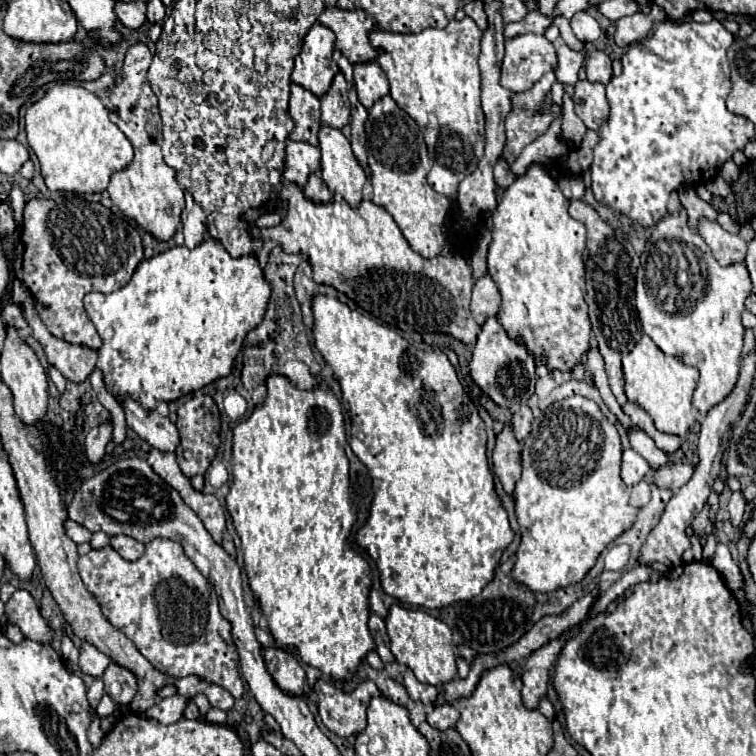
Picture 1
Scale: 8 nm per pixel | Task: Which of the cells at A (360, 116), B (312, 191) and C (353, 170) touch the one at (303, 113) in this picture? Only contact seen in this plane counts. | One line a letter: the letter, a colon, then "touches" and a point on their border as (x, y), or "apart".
A: apart
B: apart
C: touches (317, 135)

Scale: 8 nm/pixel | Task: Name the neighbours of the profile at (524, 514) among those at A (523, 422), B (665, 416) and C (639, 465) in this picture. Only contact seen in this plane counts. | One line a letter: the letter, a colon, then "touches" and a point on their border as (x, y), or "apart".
A: touches (530, 430)
B: apart
C: touches (619, 471)

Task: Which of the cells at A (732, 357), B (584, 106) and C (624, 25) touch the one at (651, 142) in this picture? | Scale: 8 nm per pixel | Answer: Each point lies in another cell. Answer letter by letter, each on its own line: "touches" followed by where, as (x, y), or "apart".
A: touches (656, 223)
B: touches (609, 108)
C: touches (647, 36)

